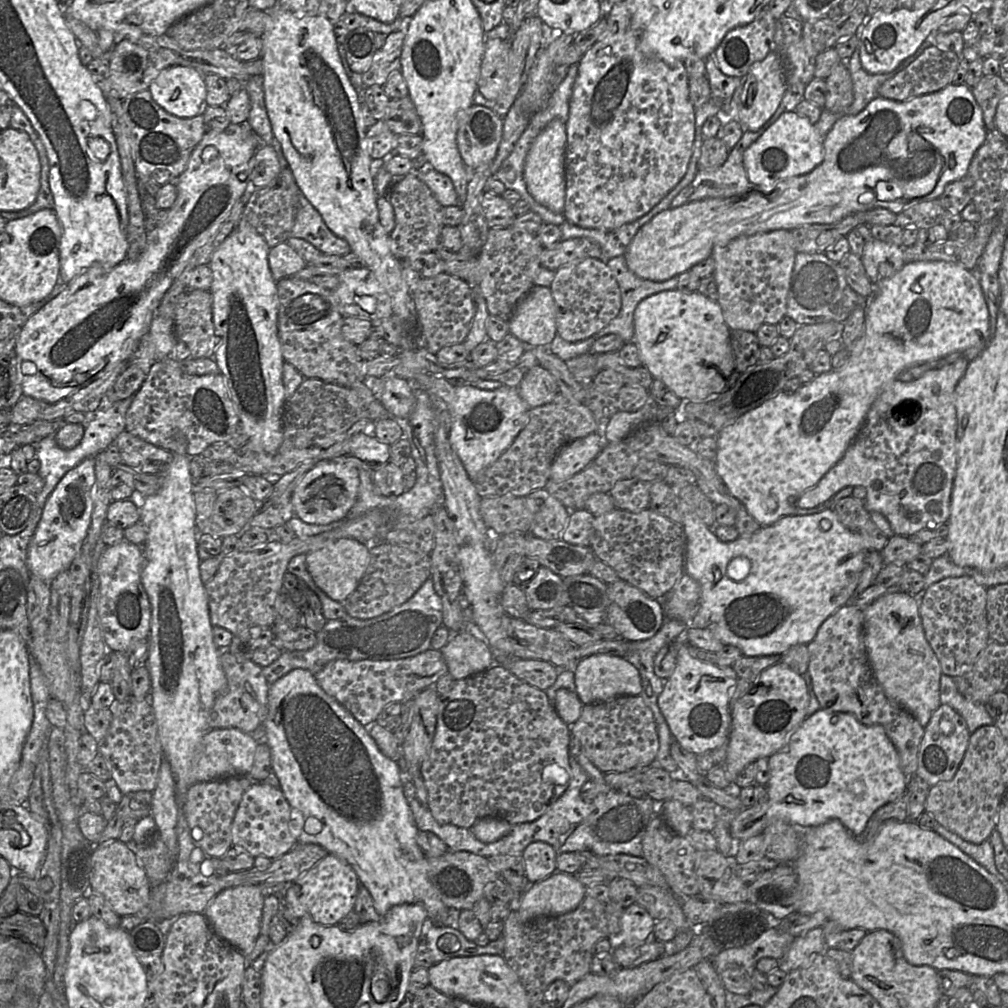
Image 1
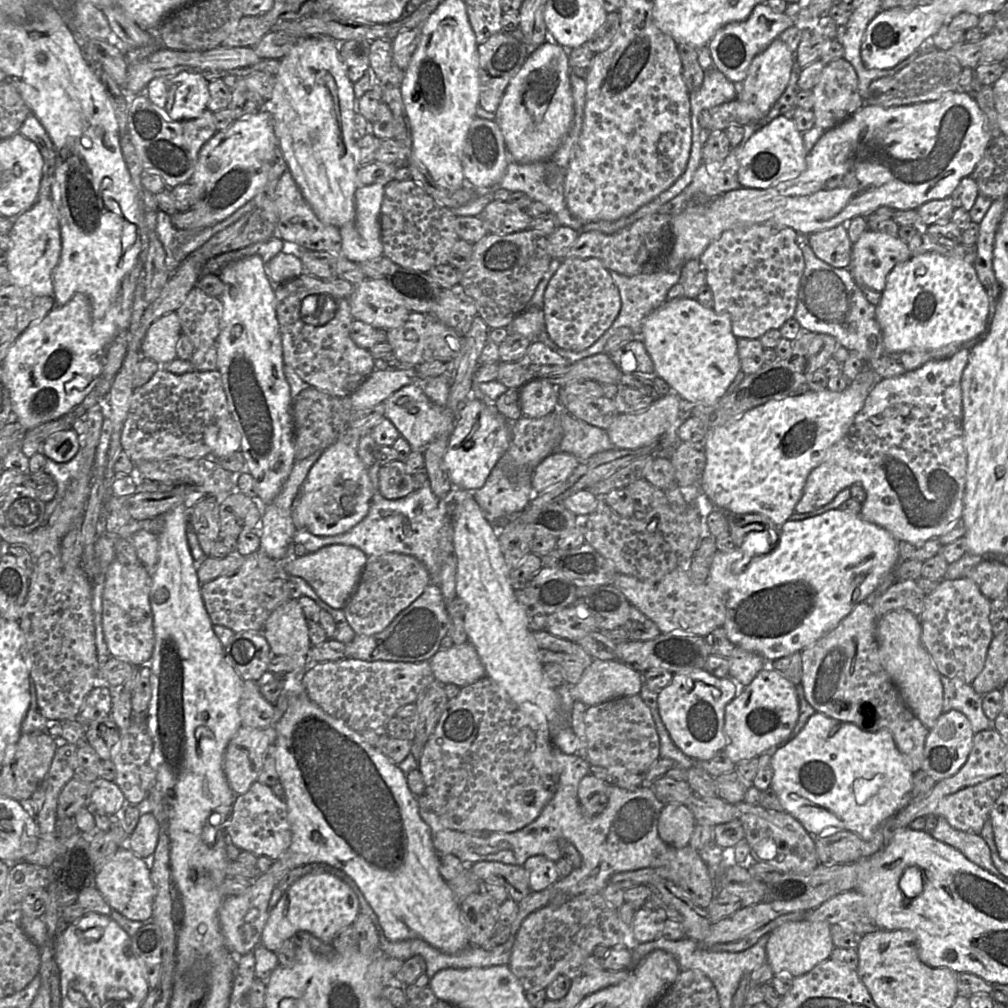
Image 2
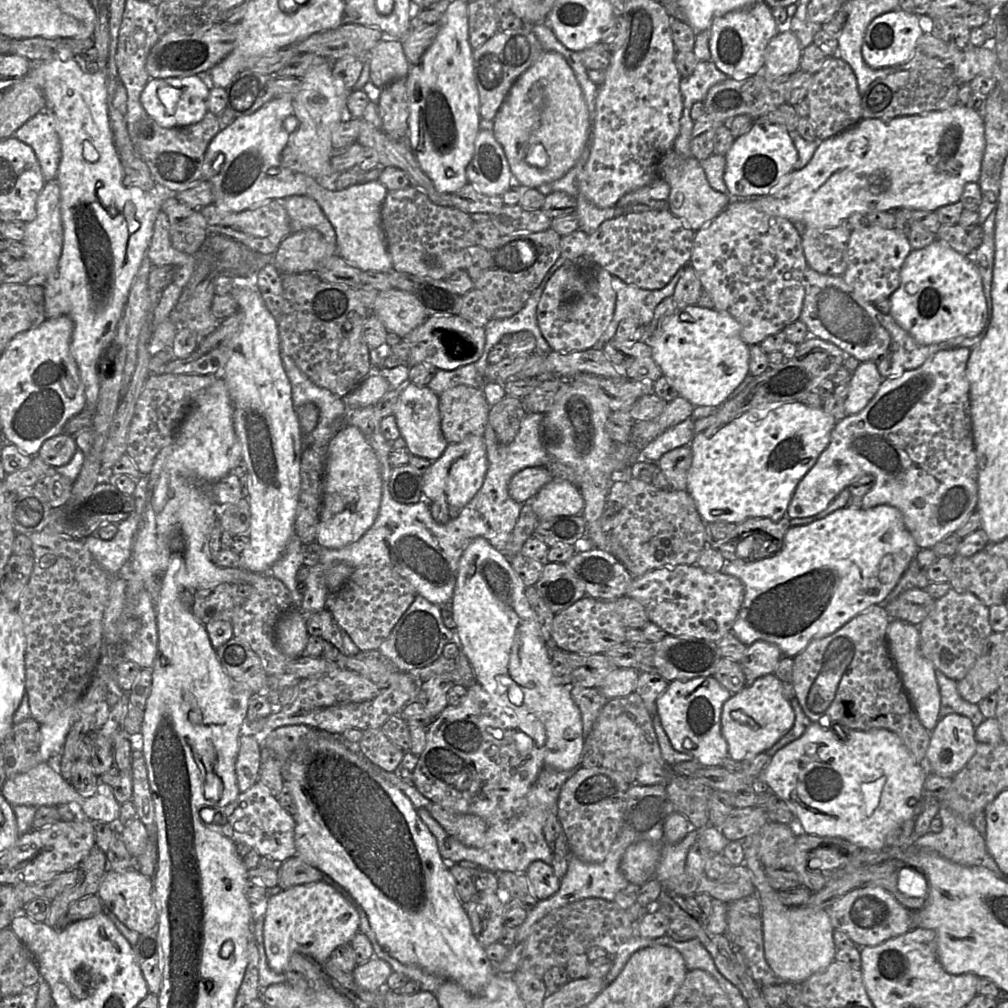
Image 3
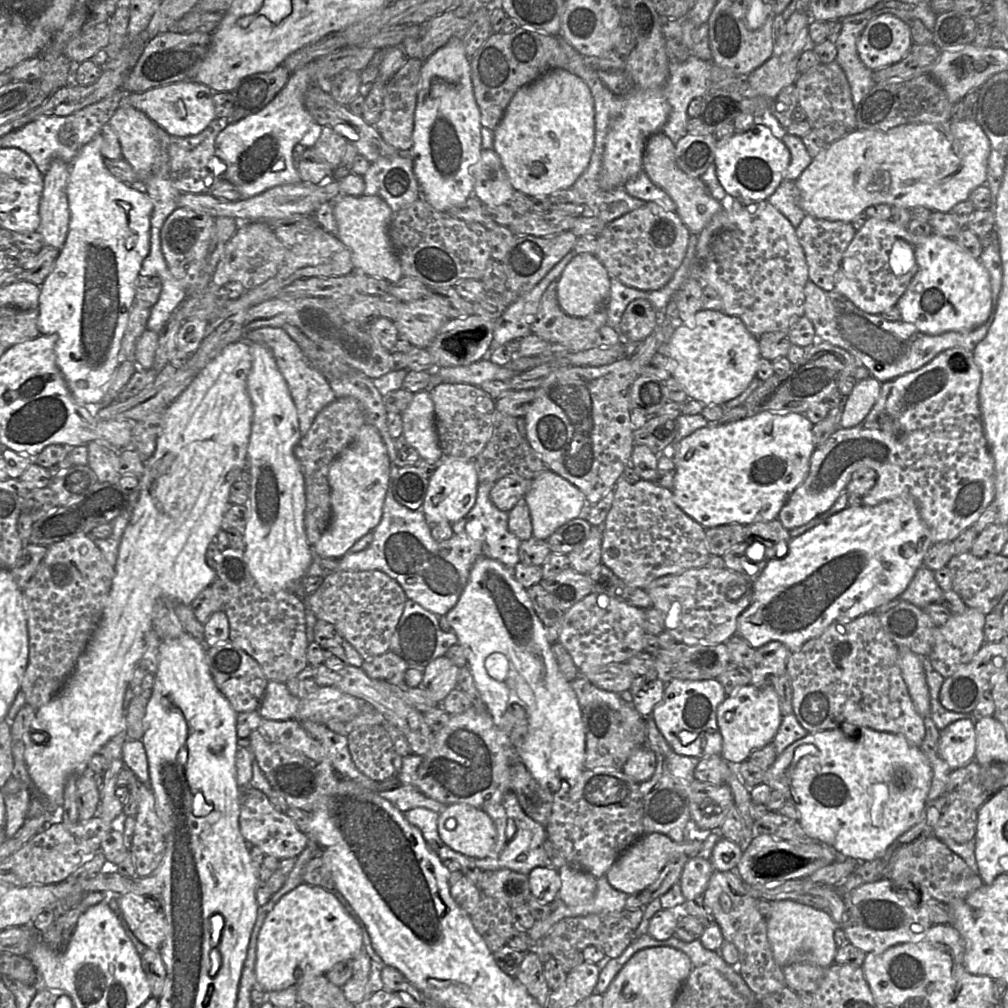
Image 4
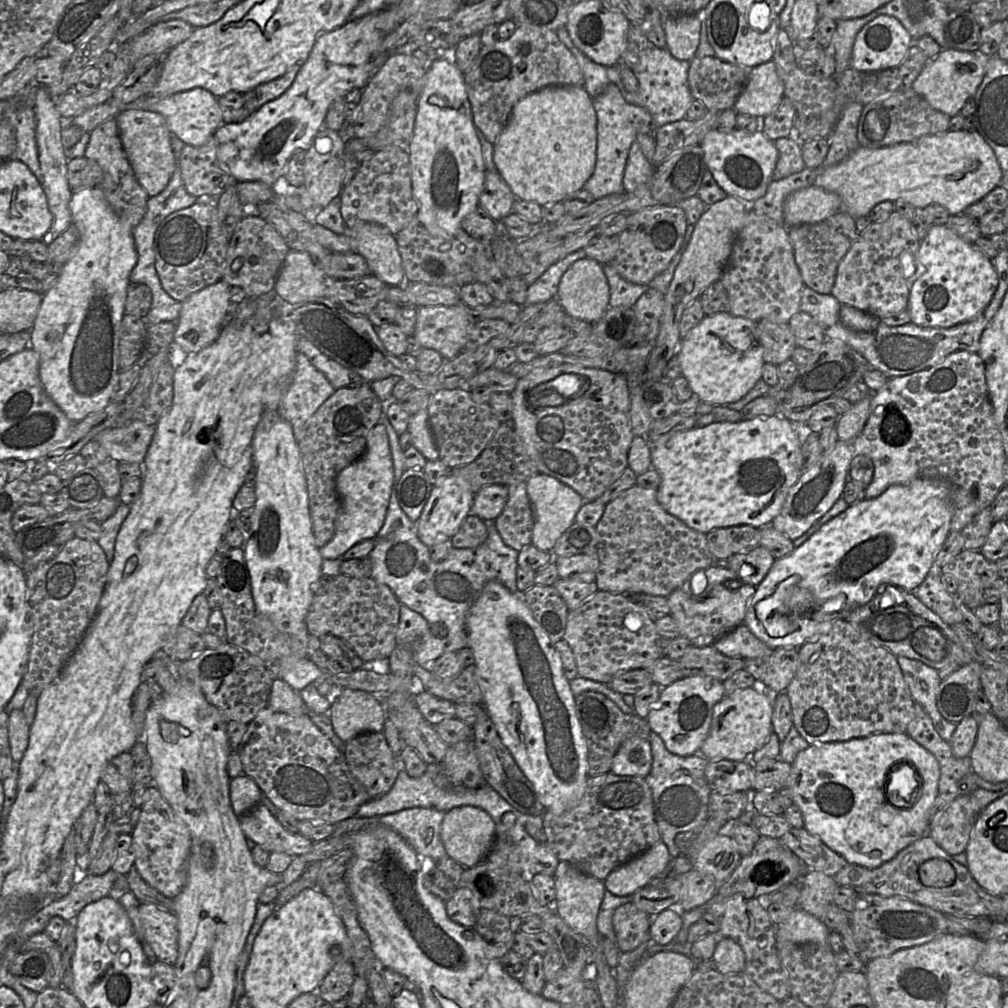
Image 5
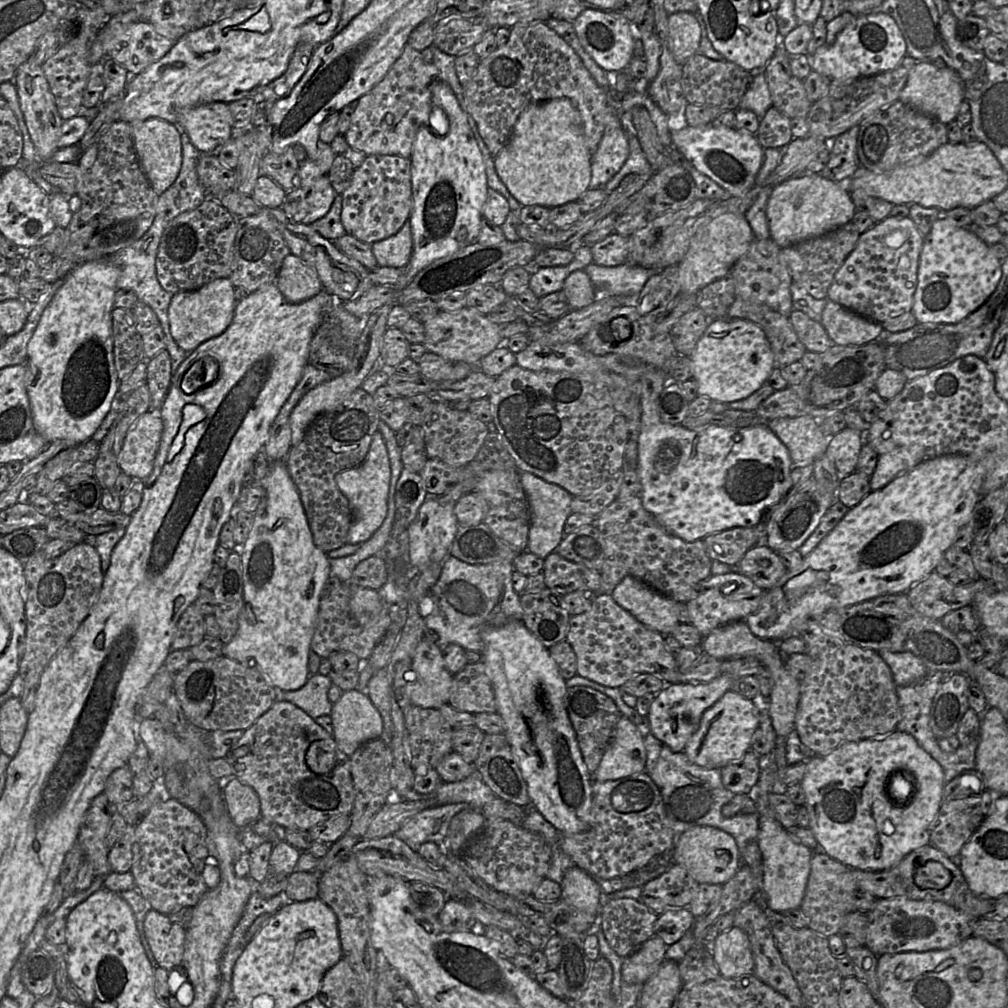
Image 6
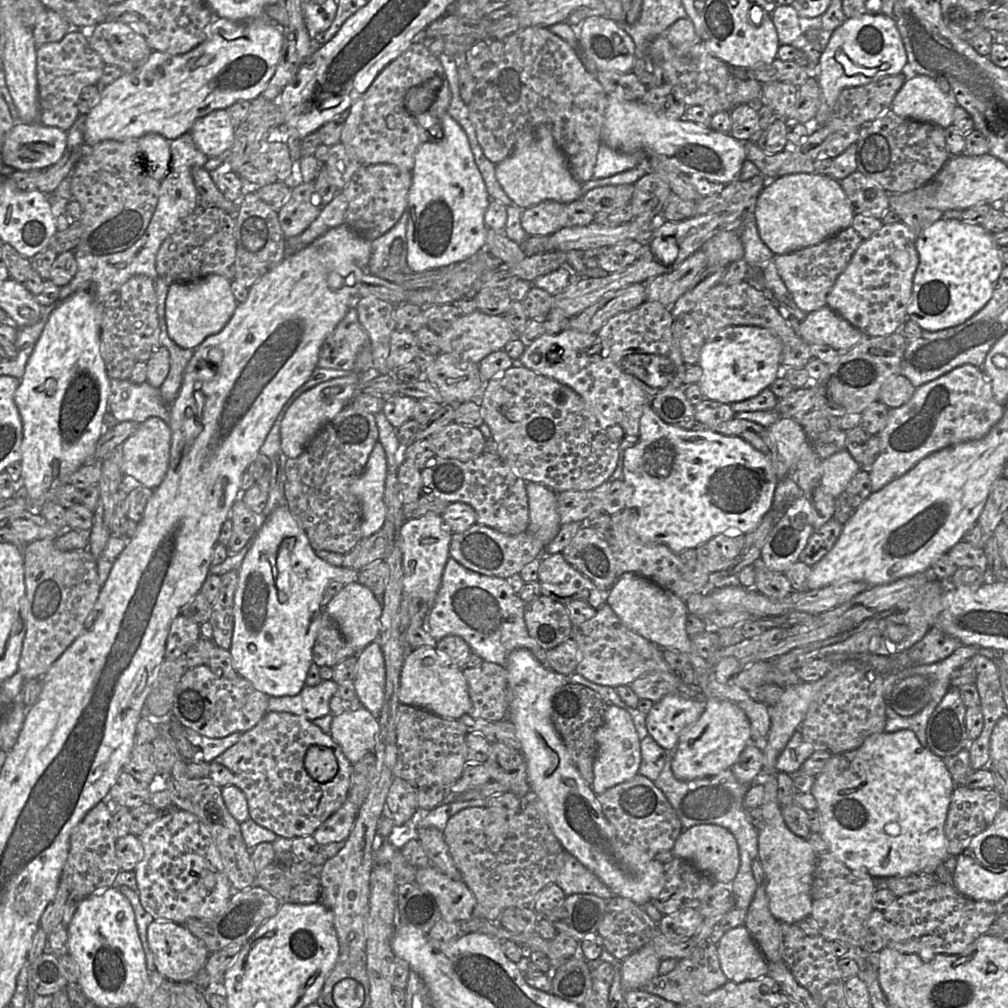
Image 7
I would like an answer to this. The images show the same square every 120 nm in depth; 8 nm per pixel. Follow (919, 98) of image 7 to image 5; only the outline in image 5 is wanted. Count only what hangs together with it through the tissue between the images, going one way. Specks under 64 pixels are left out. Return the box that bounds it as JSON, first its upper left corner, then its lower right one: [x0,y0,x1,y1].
[911,48,989,117]

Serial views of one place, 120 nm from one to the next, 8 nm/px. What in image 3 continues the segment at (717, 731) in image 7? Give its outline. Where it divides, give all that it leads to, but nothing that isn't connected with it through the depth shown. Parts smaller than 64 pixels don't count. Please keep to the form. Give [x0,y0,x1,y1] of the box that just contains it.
[721,674,795,761]

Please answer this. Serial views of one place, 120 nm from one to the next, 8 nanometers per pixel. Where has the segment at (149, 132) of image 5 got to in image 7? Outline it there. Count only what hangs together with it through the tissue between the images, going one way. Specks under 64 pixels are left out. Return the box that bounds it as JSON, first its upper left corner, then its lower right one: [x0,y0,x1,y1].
[138,133,170,181]

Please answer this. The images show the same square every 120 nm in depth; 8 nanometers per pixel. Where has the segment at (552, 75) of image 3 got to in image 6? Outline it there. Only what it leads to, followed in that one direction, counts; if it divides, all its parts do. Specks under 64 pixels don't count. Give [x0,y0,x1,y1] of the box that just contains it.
[494,97,591,207]

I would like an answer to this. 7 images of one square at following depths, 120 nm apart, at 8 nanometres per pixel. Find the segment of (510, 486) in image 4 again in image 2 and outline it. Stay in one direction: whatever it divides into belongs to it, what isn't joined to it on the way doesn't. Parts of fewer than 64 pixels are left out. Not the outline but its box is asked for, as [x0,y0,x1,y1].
[531,451,579,494]

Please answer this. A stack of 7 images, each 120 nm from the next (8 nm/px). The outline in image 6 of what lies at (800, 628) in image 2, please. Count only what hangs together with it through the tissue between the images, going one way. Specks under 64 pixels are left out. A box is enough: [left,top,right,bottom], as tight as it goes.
[745,455,984,642]

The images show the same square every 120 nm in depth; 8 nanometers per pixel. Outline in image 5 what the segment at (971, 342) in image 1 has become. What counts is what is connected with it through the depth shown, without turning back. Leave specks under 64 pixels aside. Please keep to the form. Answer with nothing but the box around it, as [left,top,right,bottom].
[651,225,998,534]

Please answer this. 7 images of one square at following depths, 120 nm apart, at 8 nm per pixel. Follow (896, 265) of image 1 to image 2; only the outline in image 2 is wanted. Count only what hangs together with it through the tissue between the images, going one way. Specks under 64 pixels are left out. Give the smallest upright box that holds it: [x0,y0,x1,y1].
[848,229,910,292]

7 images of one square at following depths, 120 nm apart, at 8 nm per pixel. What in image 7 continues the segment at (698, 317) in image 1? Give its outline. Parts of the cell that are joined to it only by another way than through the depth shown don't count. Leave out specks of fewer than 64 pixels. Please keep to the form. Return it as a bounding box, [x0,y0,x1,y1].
[697,326,782,404]

